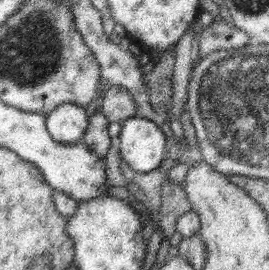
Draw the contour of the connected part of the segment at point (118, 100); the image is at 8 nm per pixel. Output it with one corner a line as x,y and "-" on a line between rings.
111,85
105,91
100,111
109,122
123,122
139,113
133,95
125,87
117,85

